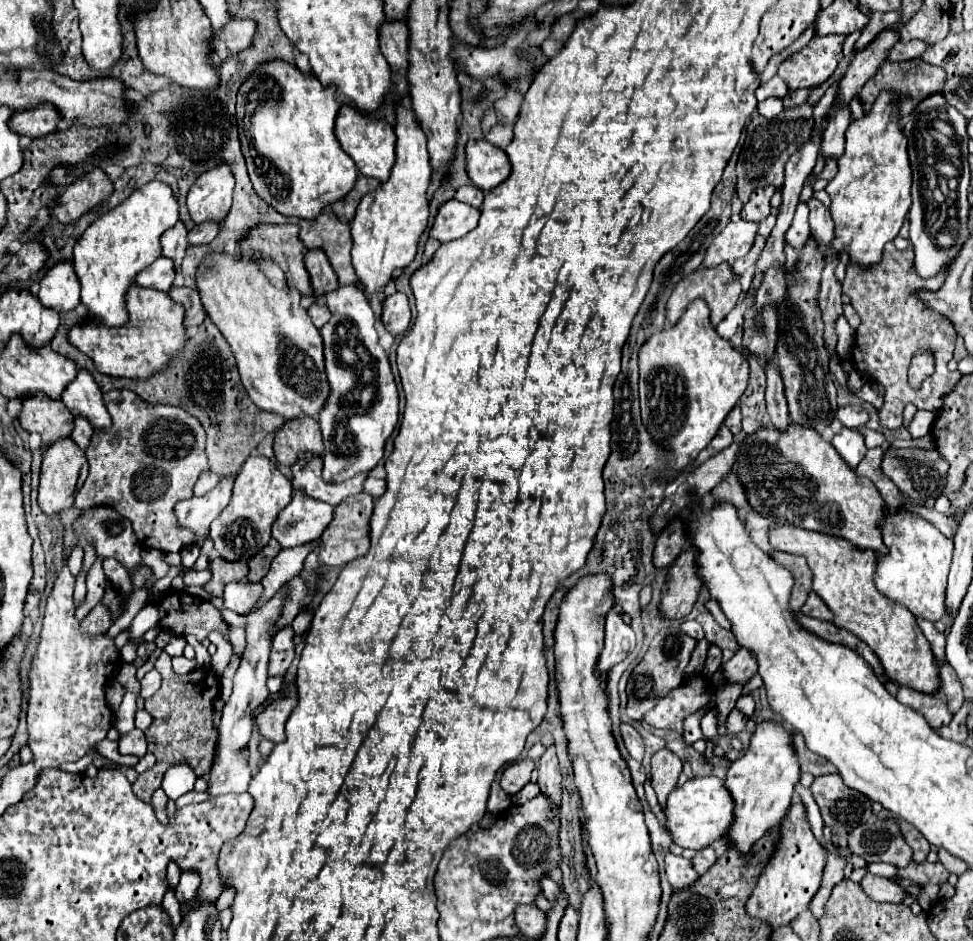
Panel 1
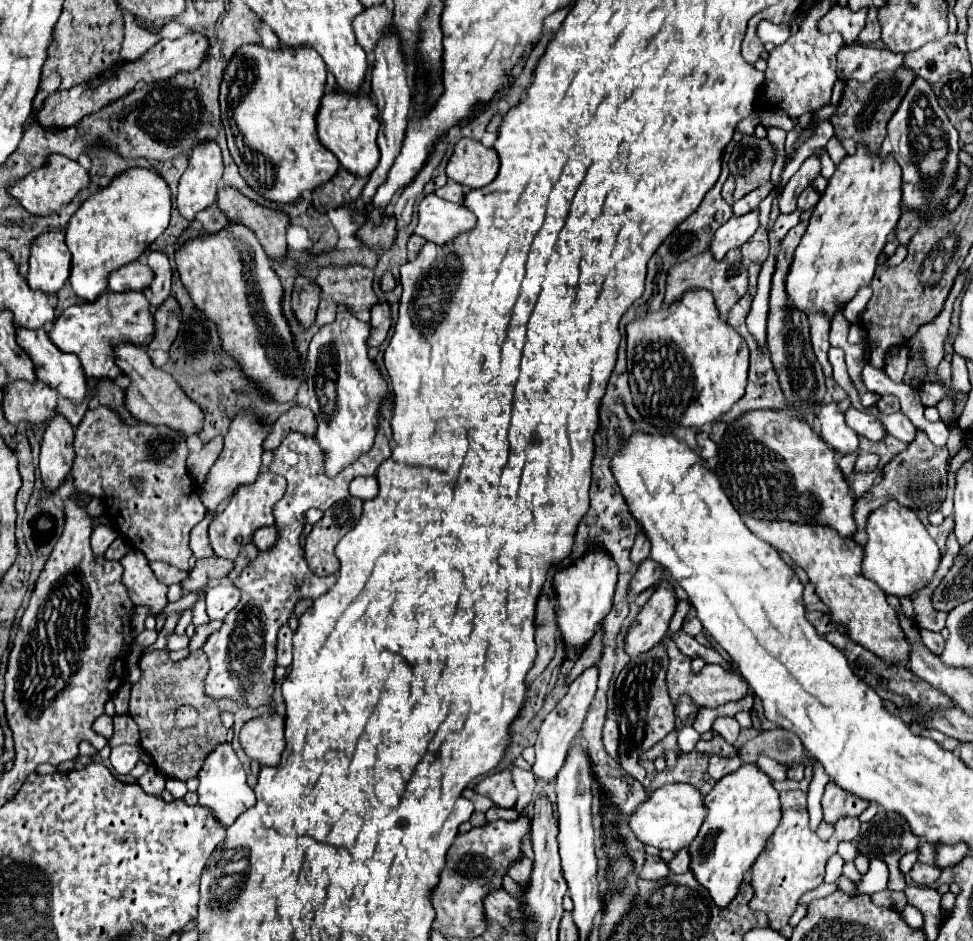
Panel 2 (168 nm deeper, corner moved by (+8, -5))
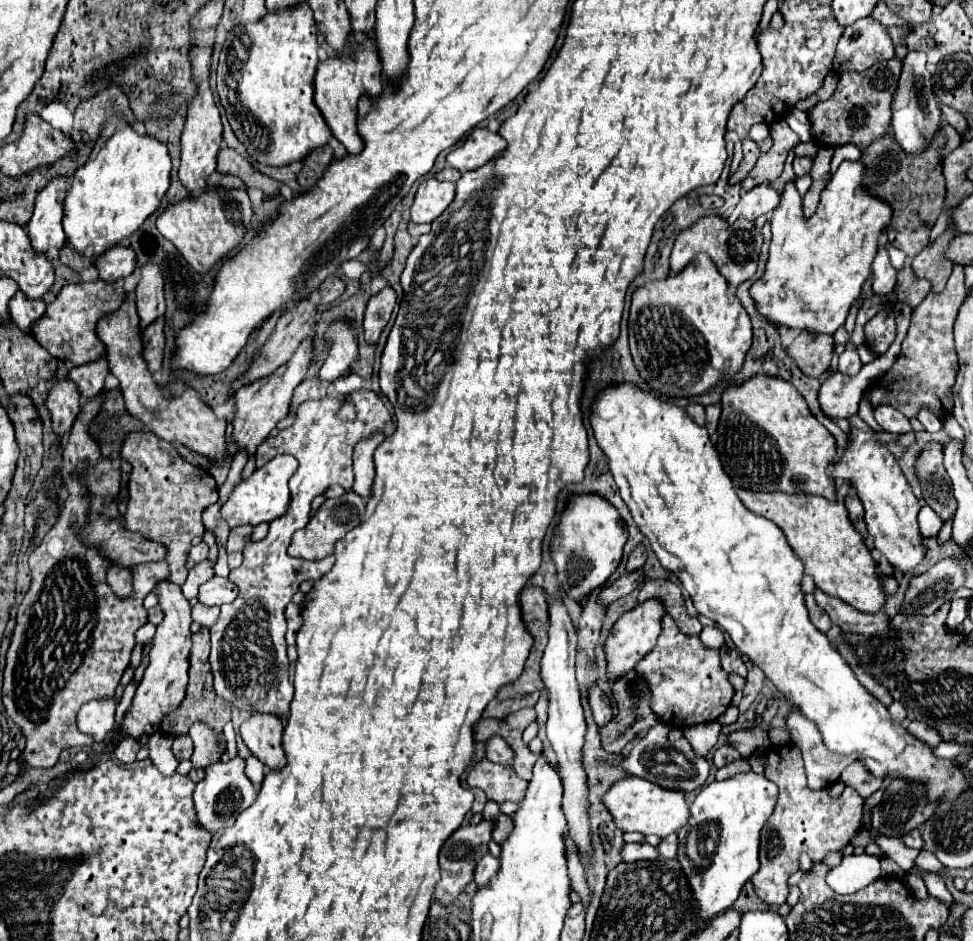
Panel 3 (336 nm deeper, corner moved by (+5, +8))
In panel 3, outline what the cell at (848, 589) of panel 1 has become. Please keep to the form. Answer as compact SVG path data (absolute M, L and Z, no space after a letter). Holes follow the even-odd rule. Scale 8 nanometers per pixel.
M846 480L836 482L836 501L814 495L764 495L740 489L738 495L742 503L756 515L774 521L786 535L788 545L802 559L808 575L814 577L816 587L824 593L850 603L862 613L876 613L884 609L886 595L882 589L878 563L874 561L870 549L864 545L862 535L854 529L844 507L844 497L850 494L851 484Z

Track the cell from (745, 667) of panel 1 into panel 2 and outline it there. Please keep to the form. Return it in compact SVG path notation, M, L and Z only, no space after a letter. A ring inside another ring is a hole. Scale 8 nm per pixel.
M665 636L661 640L661 644L667 648L667 656L669 656L669 668L667 668L667 690L669 690L669 696L673 700L673 704L677 704L677 698L679 696L689 696L693 700L693 704L697 708L719 708L727 702L733 702L733 700L741 700L745 694L747 694L747 682L737 674L729 674L725 672L719 664L705 664L701 672L693 672L691 670L691 658L685 656L677 644Z

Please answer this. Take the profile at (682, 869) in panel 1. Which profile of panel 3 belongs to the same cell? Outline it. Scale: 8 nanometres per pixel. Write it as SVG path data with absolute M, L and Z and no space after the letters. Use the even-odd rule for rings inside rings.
M626 843L622 851L622 859L632 863L632 861L652 861L658 857L658 849L648 845L648 843Z

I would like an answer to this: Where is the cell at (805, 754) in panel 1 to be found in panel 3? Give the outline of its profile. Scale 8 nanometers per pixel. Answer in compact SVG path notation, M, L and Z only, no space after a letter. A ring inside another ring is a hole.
M754 727L754 729L740 729L730 733L730 745L734 745L742 757L750 757L754 751L768 749L772 743L766 729Z

